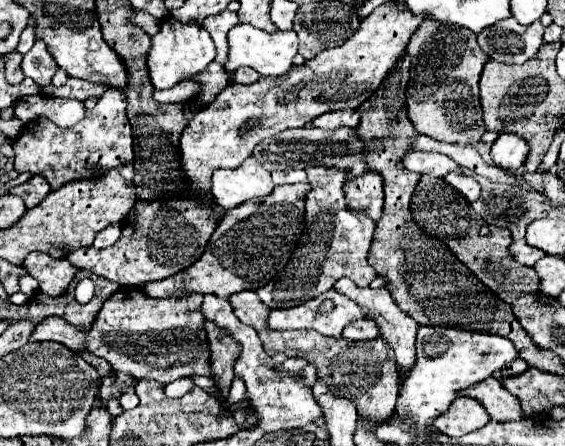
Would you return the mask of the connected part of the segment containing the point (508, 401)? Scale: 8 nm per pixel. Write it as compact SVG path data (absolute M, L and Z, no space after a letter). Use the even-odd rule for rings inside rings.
M495 376L485 378L477 386L469 388L469 390L463 390L461 394L479 400L485 406L485 410L489 412L491 420L509 422L509 420L527 418L525 412L523 412L523 408L521 408L521 402Z

